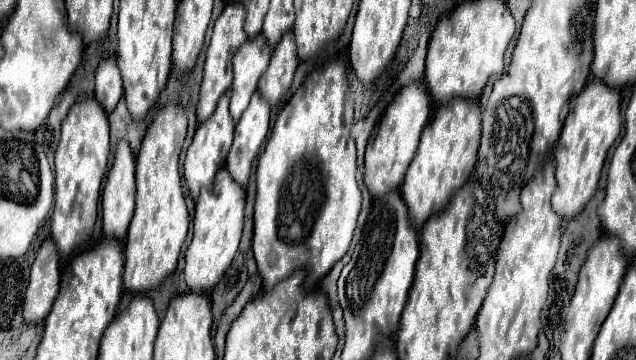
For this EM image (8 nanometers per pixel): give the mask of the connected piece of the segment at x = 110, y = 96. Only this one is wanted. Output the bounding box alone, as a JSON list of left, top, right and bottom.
[95,57,123,113]

